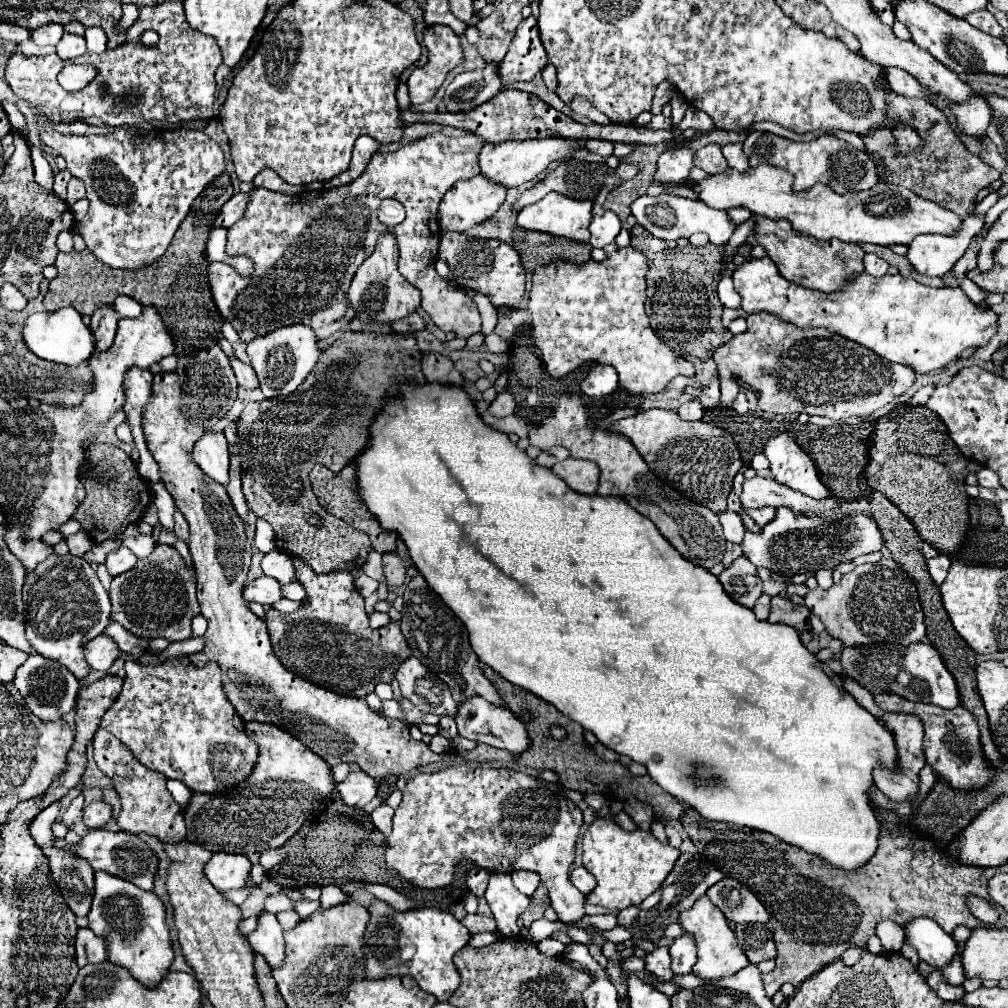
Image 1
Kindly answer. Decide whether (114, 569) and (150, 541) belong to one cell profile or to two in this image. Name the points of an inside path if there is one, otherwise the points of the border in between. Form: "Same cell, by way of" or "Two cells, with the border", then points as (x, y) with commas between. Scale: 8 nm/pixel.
Two cells, with the border (122, 544), (125, 547), (128, 547), (138, 557), (138, 559)

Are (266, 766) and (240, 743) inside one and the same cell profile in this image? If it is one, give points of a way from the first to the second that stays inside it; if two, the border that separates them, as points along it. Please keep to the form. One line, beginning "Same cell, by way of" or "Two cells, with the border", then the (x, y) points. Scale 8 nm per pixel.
Two cells, with the border (192, 792), (202, 794), (218, 793), (241, 784), (249, 777), (258, 757), (258, 747), (245, 733), (245, 723)

